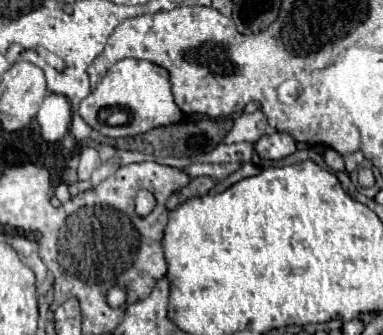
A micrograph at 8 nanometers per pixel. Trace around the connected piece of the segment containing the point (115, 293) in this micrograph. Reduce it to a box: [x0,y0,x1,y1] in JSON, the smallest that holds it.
[107,286,127,308]

